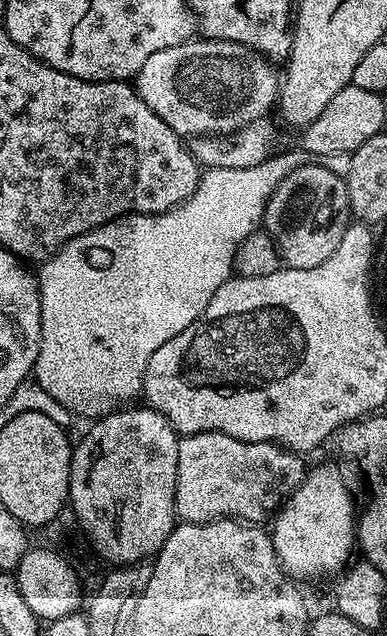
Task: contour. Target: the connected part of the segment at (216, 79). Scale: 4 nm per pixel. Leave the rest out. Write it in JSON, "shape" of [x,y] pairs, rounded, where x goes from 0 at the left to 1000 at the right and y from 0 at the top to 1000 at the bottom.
{"shape":[[[499,60],[478,69],[388,85],[351,112],[346,137],[367,160],[377,160],[377,167],[388,167],[388,173],[398,173],[398,179],[408,179],[408,186],[419,186],[419,192],[429,192],[429,198],[465,215],[581,214],[646,198],[661,189],[685,187],[693,175],[716,168],[729,126],[703,107],[711,107],[705,96],[615,63]]]}

